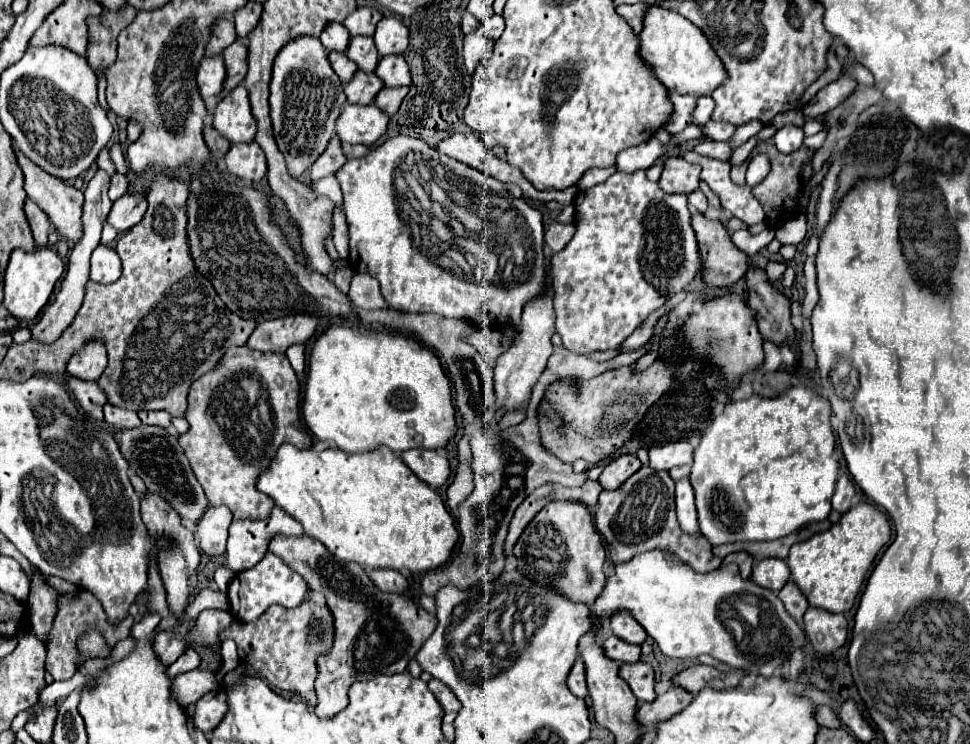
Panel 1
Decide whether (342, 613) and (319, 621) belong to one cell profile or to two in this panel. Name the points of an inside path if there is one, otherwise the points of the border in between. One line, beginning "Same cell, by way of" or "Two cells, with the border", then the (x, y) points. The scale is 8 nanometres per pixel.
Two cells, with the border (317, 701), (314, 687), (318, 674), (316, 661), (319, 656), (326, 654), (331, 649), (335, 633), (331, 611), (324, 603)

